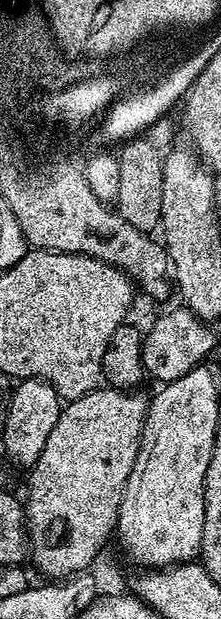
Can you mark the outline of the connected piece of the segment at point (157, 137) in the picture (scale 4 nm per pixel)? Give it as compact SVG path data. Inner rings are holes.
M172 115L163 116L142 134L126 141L117 152L119 164L119 192L116 205L123 218L144 232L158 227L161 220L161 199L164 187L163 162L174 149L177 128Z

